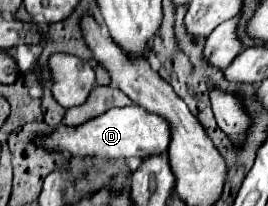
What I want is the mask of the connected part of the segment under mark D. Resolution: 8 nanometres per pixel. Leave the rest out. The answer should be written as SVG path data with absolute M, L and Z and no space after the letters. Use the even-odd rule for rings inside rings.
M141 106L111 108L101 116L95 116L79 126L59 124L49 134L33 138L35 146L41 146L45 152L69 152L75 158L99 158L99 160L117 160L117 158L145 158L151 154L161 154L167 150L171 140L169 124L157 116L149 114Z

